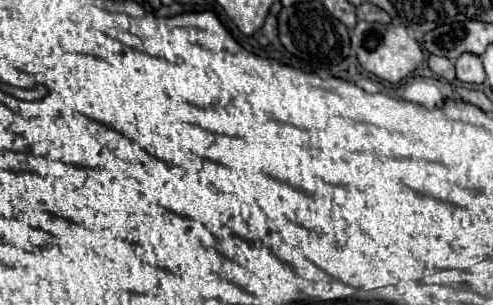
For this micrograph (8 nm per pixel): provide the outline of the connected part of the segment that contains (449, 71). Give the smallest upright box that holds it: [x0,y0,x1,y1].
[429,55,455,81]

